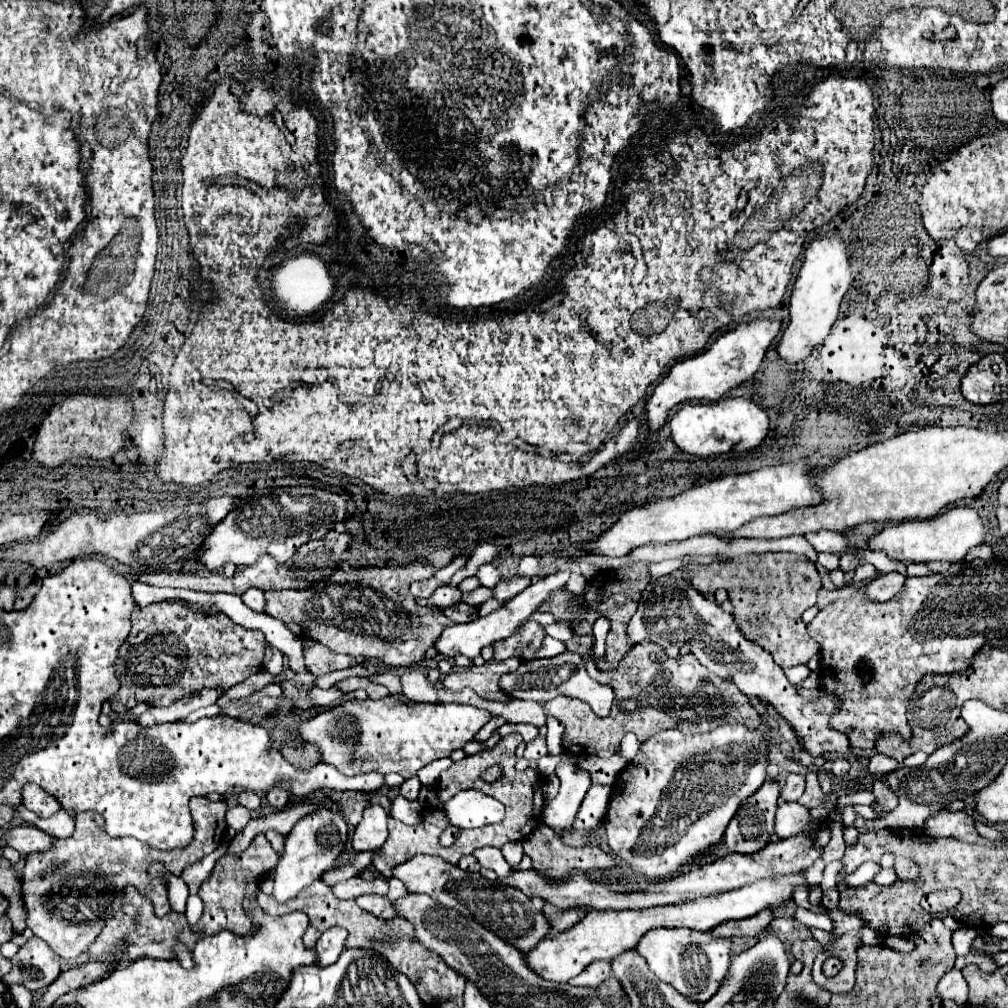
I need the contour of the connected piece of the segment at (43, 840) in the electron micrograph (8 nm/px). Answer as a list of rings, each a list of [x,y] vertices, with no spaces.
[[[16,826],[6,832],[6,844],[18,850],[22,856],[30,852],[46,852],[54,846],[56,836],[32,826]]]

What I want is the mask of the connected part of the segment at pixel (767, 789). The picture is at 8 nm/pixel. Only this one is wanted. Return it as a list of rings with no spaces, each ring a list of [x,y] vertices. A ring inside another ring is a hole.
[[[770,778],[770,782],[762,784],[762,790],[758,790],[758,794],[754,794],[754,798],[746,800],[738,814],[730,820],[730,826],[726,828],[724,834],[724,844],[730,852],[734,854],[754,854],[760,852],[776,834],[774,832],[774,814],[776,814],[776,800],[778,800],[778,784]]]

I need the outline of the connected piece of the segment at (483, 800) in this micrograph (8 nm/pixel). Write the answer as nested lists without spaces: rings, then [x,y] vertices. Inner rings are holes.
[[[478,790],[458,792],[444,808],[450,822],[458,828],[480,828],[502,820],[502,804]]]

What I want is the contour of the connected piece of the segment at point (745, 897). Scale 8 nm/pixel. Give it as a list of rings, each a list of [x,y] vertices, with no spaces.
[[[804,870],[798,874],[782,876],[782,878],[762,878],[738,890],[722,892],[718,896],[696,898],[686,904],[652,906],[652,908],[642,908],[642,910],[588,910],[586,916],[578,924],[574,924],[570,930],[564,930],[562,934],[556,934],[554,938],[544,938],[542,942],[538,942],[538,946],[528,952],[528,962],[538,974],[542,974],[542,978],[550,982],[568,982],[594,960],[614,960],[618,954],[634,950],[634,946],[638,944],[638,938],[642,938],[646,930],[652,930],[658,926],[662,928],[686,926],[686,928],[710,932],[722,922],[744,920],[744,918],[756,916],[764,908],[784,906],[792,898],[792,892],[798,886],[810,888]]]

